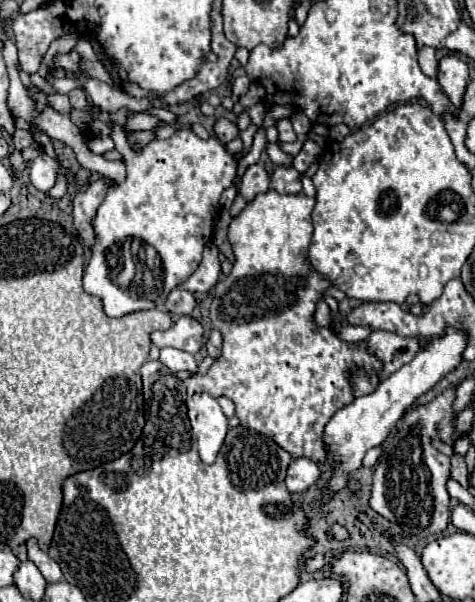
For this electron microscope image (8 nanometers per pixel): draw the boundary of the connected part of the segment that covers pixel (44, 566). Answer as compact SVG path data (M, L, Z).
M35 539L27 541L27 553L29 553L29 559L43 573L43 577L47 579L47 583L57 583L57 581L63 579L63 573L61 573L61 567L57 565L57 561L53 561L45 551L41 551Z

